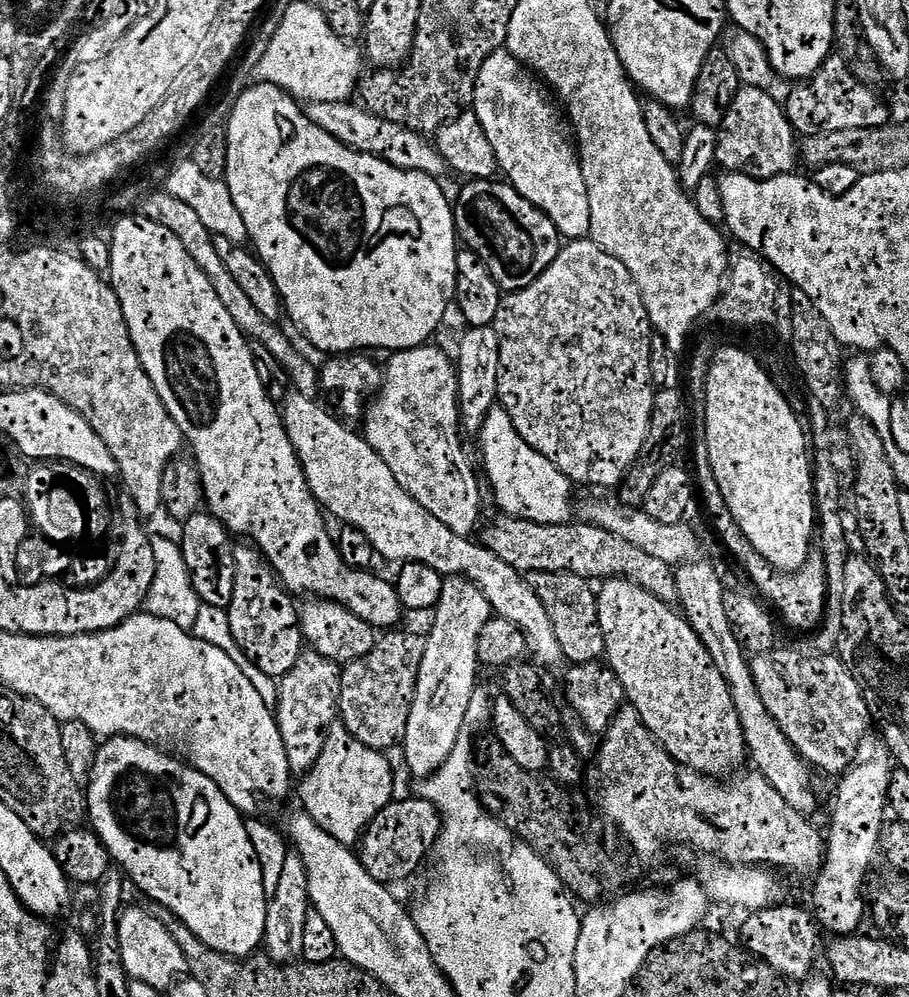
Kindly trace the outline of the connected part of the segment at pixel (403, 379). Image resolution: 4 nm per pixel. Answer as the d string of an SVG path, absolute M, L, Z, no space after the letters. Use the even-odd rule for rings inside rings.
M421 346L405 352L393 352L387 357L388 368L383 369L384 383L369 403L363 417L362 435L390 466L394 478L434 518L438 518L454 534L471 537L480 520L480 484L472 473L472 464L464 453L460 422L459 378L453 357L440 348Z

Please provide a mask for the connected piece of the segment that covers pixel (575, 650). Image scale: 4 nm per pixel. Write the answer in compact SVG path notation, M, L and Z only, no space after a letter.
M554 572L543 573L539 580L540 584L535 585L536 593L548 611L554 634L561 644L563 659L573 665L597 663L605 655L605 650L604 635L596 613L597 593L593 585L580 576Z

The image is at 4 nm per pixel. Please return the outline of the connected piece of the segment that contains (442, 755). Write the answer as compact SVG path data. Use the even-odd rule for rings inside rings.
M453 576L445 579L434 615L432 633L427 633L424 642L410 722L406 722L402 741L404 760L419 778L433 776L444 765L461 732L465 731L464 719L473 707L472 695L476 692L476 668L481 667L478 638L494 611L479 586L465 577Z

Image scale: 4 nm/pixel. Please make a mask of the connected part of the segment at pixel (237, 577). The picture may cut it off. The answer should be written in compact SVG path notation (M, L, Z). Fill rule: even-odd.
M254 546L234 547L234 594L230 606L226 610L228 616L228 632L234 643L240 647L239 655L249 660L264 676L283 678L287 672L294 670L306 651L306 641L300 633L300 614L297 605L292 605L293 597L282 587L276 571L268 565L264 555Z

